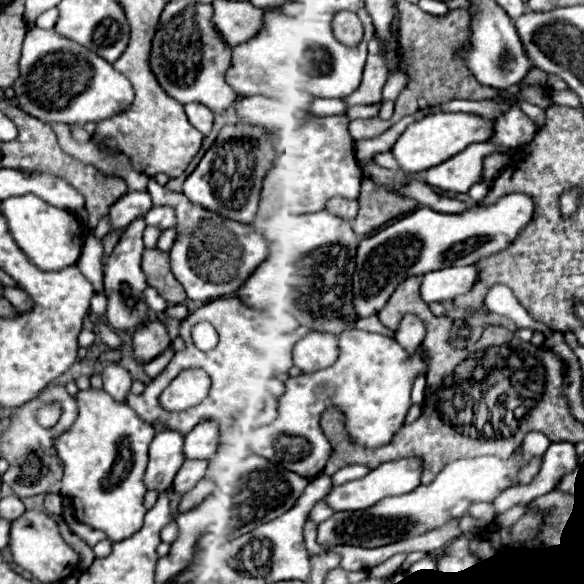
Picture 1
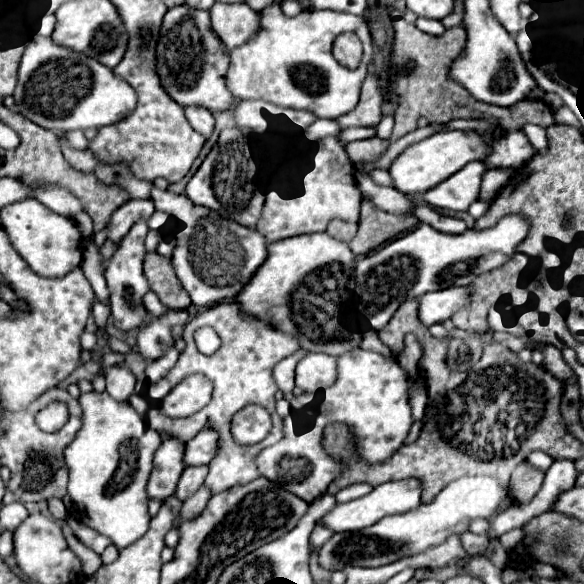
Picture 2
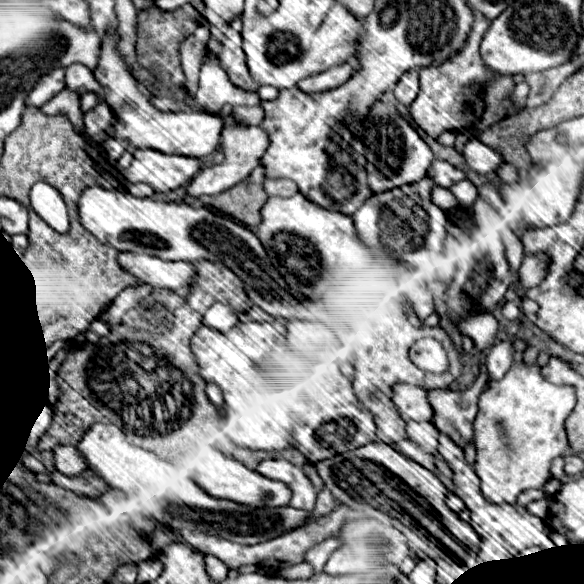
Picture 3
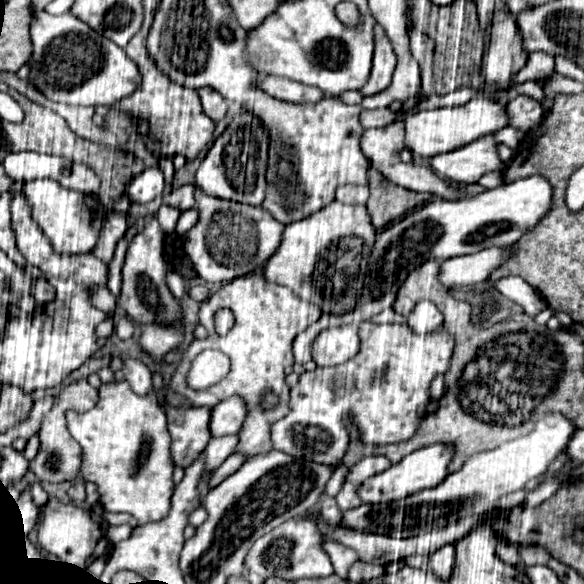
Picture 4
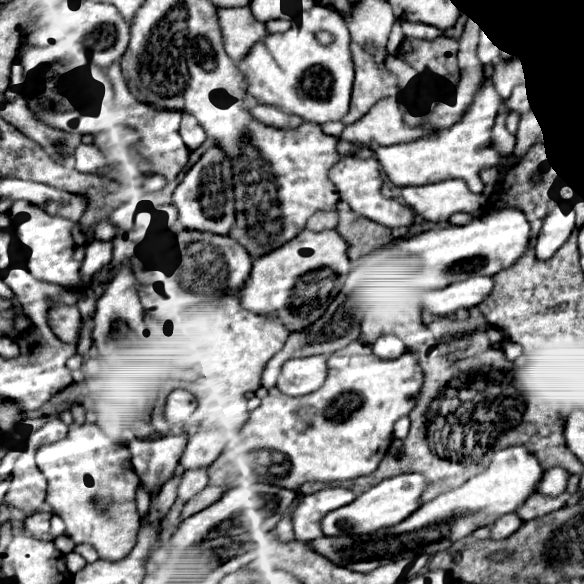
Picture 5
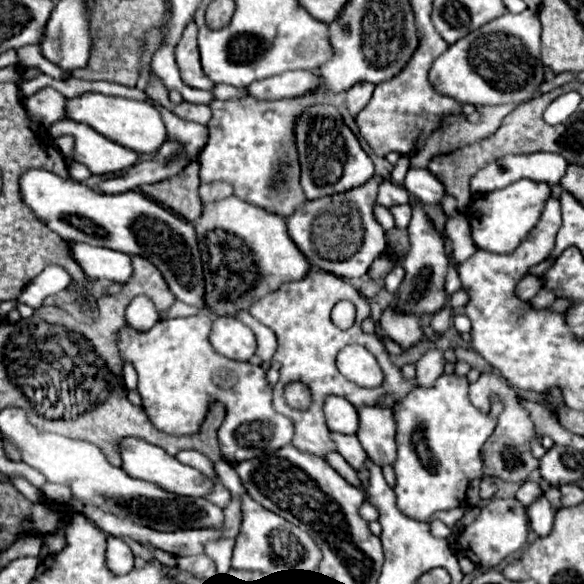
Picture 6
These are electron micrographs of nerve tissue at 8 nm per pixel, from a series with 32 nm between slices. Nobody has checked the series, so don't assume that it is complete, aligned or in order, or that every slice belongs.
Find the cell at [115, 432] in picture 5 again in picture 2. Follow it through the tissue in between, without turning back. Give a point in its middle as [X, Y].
[120, 383]

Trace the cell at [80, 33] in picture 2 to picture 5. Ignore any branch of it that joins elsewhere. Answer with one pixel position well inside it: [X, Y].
[98, 28]

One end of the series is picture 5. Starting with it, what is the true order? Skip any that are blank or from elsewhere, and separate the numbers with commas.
5, 3, 4, 6, 1, 2

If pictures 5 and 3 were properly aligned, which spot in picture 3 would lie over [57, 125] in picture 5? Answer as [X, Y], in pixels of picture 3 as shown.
[545, 62]

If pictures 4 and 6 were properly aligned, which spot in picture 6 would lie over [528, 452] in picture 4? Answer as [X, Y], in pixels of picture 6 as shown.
[36, 443]

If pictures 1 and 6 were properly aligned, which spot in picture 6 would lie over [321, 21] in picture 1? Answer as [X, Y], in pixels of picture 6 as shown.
[242, 10]

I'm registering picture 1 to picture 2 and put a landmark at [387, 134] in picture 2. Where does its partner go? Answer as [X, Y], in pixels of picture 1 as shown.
[387, 114]

